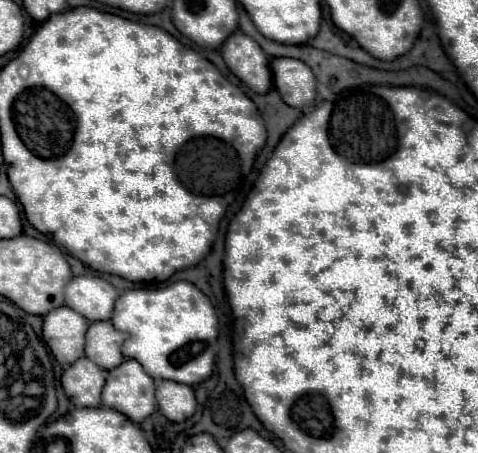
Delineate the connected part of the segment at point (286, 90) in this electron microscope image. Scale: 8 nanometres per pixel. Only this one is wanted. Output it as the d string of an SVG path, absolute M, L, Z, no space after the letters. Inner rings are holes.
M274 58L272 60L274 86L278 88L282 100L288 106L304 108L316 98L316 78L312 70L294 58Z

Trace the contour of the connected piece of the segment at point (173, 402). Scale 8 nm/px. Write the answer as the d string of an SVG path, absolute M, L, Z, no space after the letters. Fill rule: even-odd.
M162 380L156 388L156 400L162 414L172 422L182 422L196 410L194 390L190 386L180 386L178 382Z

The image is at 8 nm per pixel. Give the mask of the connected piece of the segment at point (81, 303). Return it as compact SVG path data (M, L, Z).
M76 276L66 286L66 306L84 314L90 322L110 320L114 302L118 298L116 288L100 276Z

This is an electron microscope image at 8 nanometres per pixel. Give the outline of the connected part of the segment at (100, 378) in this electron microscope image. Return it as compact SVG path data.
M86 356L74 362L62 374L62 388L76 406L100 406L100 392L106 382L106 372Z

